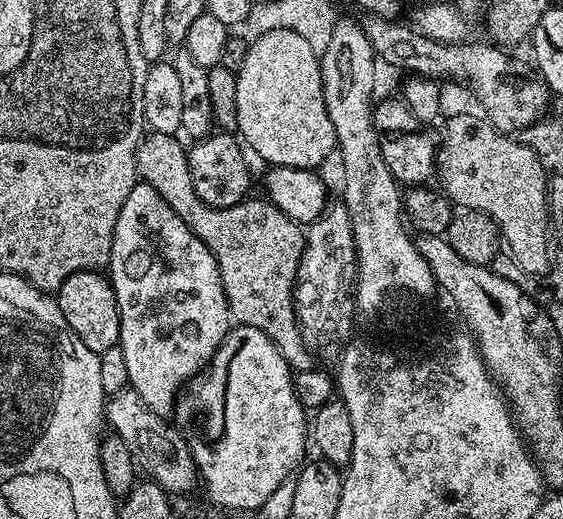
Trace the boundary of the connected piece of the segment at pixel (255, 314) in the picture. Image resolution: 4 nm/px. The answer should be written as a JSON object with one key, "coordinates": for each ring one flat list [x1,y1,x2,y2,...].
{"coordinates":[[147,133,138,146,139,179,156,188,156,192,168,200,168,208,172,208,212,252,220,268,231,319,243,326,260,328,272,341,282,342,282,326,274,326,274,322,266,326,262,318,266,318,266,306,270,306,270,310,282,310,282,306,286,306,286,274,298,270,302,259,306,243,303,227,261,197,247,197,232,208,206,206,192,188,192,172,186,159,188,150,178,140,173,134]]}

